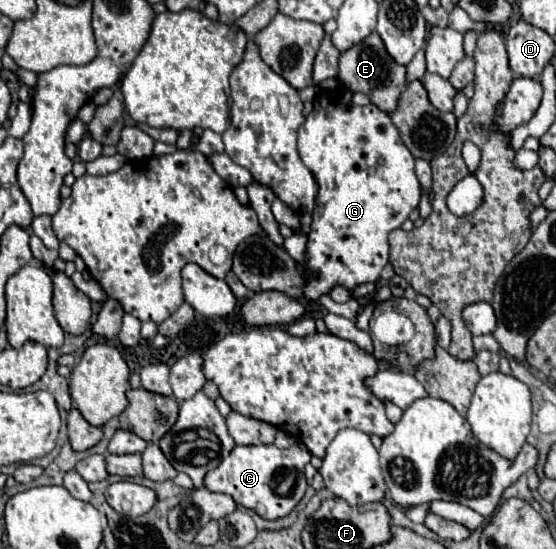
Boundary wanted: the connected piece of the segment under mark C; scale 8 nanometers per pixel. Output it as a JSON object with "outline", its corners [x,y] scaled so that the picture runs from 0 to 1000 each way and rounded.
{"outline":[[[527,807],[520,818],[498,818],[495,811],[426,811],[390,854],[369,869],[369,887],[387,898],[415,902],[426,920],[455,927],[473,945],[513,942],[549,902],[552,876],[545,851],[559,829],[545,807]]]}

